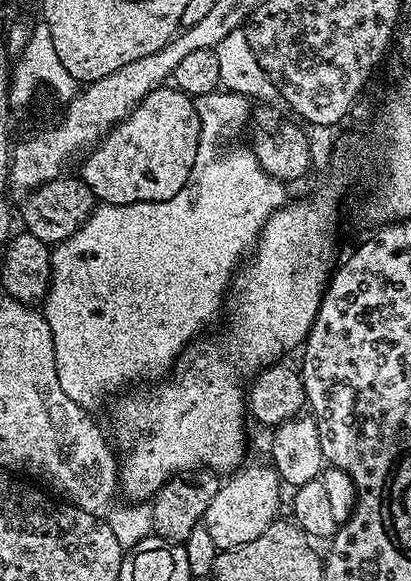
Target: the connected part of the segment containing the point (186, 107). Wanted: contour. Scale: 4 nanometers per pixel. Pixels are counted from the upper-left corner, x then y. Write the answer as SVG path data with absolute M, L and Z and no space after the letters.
M161 86L153 90L150 94L146 94L146 98L142 98L142 102L138 102L138 106L132 111L121 124L116 124L108 132L108 135L101 139L95 148L91 149L83 157L84 165L78 169L78 175L81 180L86 182L86 186L90 186L93 196L97 201L106 204L137 204L138 202L162 202L174 198L174 194L178 194L178 190L182 190L182 186L186 186L186 182L190 178L190 170L194 166L194 158L198 154L198 146L200 145L200 110L194 103L193 97L187 96L184 92L179 92L175 86Z

